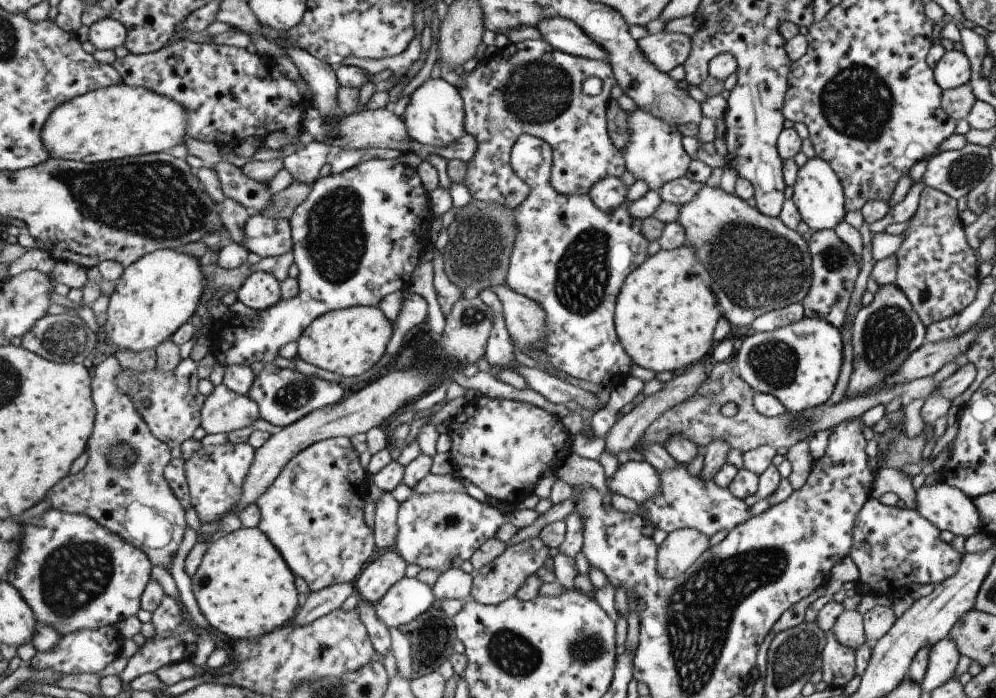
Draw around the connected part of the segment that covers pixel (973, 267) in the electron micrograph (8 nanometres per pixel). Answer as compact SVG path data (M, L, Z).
M924 187L919 194L919 202L907 228L901 233L902 241L894 253L896 258L895 286L903 292L913 311L926 328L929 324L958 314L973 302L980 280L977 278L979 262L976 251L971 249L965 238L965 230L959 220L957 202L940 191Z

